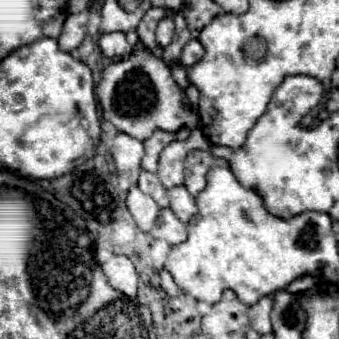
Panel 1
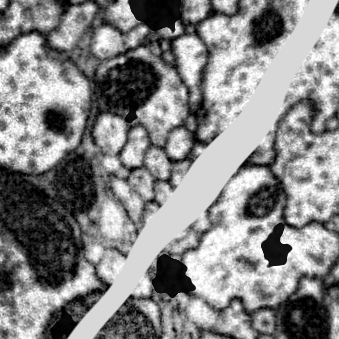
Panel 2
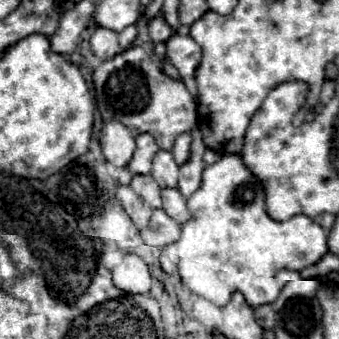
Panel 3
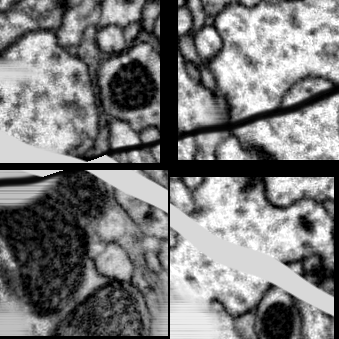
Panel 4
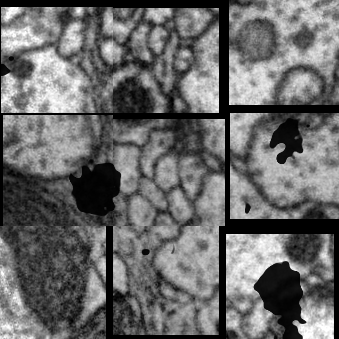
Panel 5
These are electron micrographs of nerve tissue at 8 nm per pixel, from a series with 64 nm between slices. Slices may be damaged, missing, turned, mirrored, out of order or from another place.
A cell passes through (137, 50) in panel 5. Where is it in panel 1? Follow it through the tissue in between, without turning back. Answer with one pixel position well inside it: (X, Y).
(146, 32)

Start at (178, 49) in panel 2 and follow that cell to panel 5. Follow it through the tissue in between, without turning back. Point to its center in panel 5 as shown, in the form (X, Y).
(184, 57)

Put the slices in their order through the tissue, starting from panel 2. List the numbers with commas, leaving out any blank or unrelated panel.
2, 3, 4, 1, 5

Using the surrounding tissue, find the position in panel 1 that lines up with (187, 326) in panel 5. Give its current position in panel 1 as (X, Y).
(195, 330)

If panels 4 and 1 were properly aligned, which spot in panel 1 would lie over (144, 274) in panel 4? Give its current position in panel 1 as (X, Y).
(152, 286)

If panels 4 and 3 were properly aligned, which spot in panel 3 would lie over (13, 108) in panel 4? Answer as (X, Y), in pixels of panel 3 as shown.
(6, 114)

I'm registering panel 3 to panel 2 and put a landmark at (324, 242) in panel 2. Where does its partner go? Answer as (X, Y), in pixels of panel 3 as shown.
(308, 236)

